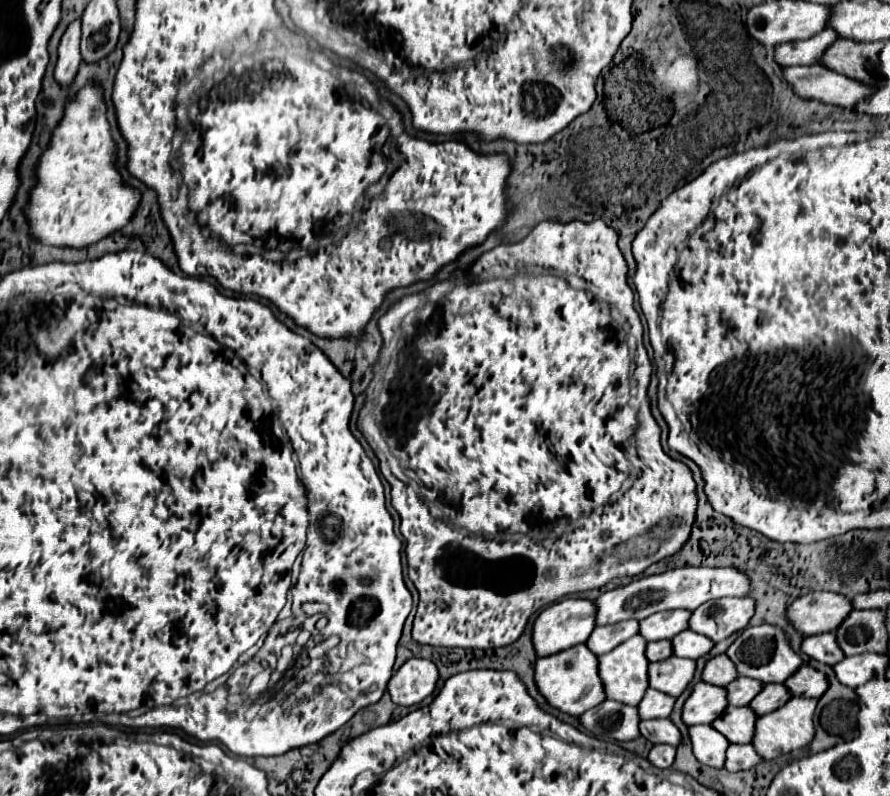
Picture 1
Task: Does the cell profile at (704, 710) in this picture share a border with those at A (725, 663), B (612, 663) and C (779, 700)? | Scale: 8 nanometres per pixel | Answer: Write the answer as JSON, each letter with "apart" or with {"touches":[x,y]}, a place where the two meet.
{"A":{"touches":[712,684]},"B":"apart","C":"apart"}

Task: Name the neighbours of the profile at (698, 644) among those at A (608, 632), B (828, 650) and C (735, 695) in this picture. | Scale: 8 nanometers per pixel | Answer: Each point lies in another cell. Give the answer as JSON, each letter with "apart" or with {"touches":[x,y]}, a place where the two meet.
{"A":"apart","B":"apart","C":"apart"}

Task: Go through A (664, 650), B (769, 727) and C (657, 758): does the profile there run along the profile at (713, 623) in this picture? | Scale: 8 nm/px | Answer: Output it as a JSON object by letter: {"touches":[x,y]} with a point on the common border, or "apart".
{"A":"apart","B":"apart","C":"apart"}

